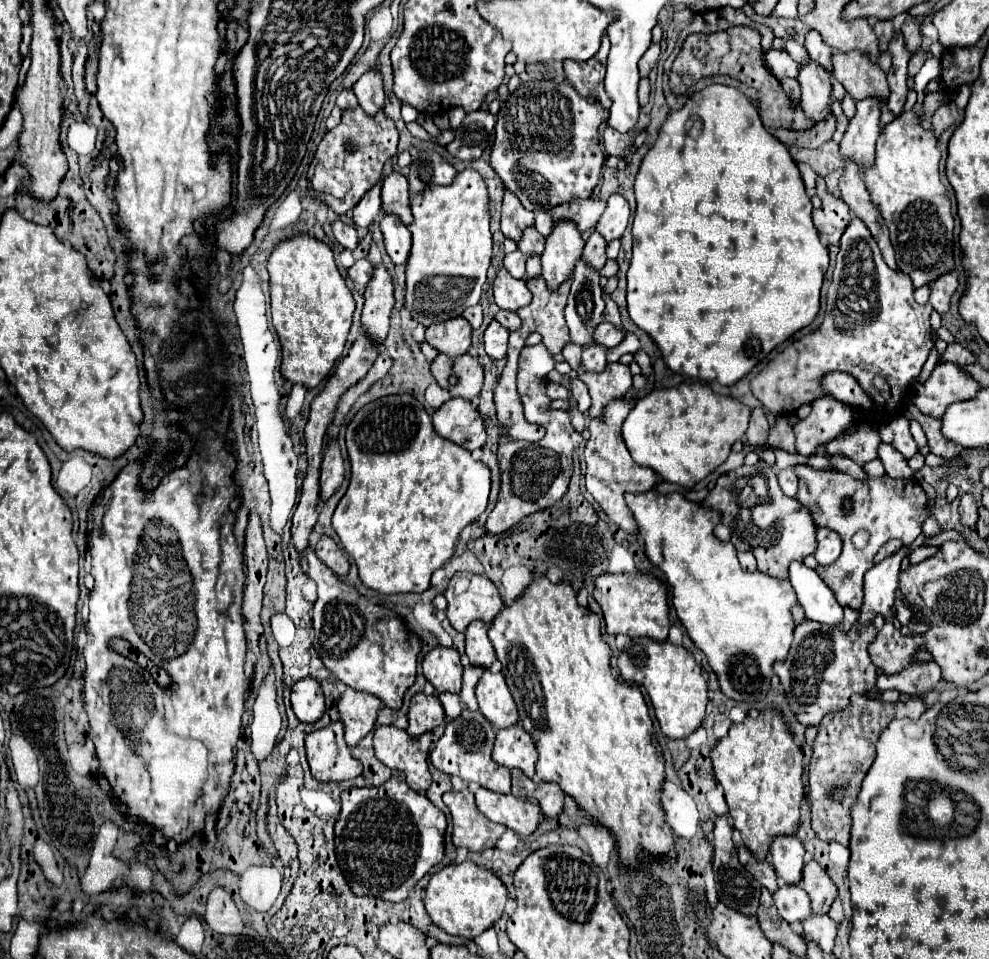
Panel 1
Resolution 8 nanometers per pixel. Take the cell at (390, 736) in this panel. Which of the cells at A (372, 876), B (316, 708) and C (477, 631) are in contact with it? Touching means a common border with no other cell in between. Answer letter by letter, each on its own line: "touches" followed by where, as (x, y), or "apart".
A: touches (407, 782)
B: apart
C: apart

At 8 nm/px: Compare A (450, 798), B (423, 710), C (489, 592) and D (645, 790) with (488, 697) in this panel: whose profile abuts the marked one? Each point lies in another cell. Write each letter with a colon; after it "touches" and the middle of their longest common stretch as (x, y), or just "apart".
A: apart
B: apart
C: apart
D: touches (511, 695)

